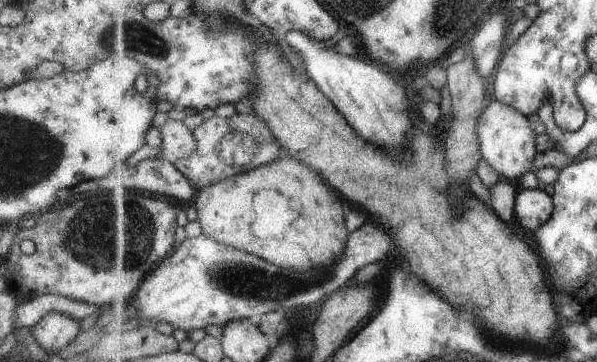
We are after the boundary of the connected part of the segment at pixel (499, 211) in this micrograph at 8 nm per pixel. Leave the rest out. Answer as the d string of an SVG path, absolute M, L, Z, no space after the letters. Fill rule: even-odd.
M501 177L498 183L494 183L494 187L490 187L490 203L497 216L503 221L506 221L514 231L516 235L523 241L530 241L530 235L523 227L516 225L515 215L515 200L519 193L520 186L506 177Z

